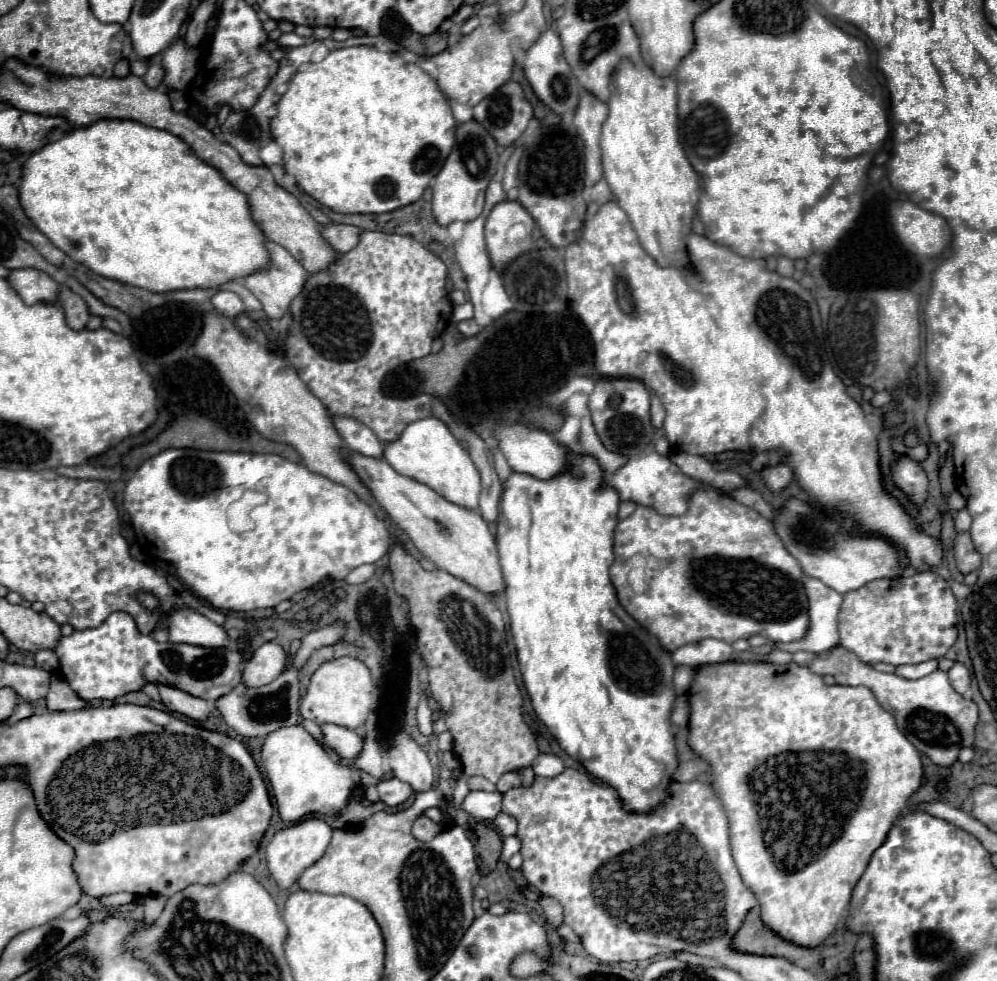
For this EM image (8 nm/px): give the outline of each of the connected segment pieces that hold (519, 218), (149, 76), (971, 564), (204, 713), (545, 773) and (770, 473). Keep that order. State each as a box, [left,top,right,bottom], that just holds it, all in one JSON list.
[[485,201,533,273],[143,59,165,89],[955,533,981,575],[157,685,209,721],[531,753,565,777],[761,465,793,491]]

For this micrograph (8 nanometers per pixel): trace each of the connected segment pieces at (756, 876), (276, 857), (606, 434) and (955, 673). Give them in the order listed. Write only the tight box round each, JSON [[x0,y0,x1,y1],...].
[[689,663,921,947],[267,819,333,889],[589,379,653,457],[949,663,971,693]]

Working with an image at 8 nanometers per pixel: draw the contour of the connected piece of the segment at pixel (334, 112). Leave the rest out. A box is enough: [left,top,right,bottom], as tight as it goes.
[271,47,455,213]

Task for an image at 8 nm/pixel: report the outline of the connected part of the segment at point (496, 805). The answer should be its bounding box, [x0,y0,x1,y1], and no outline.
[463,791,501,821]

